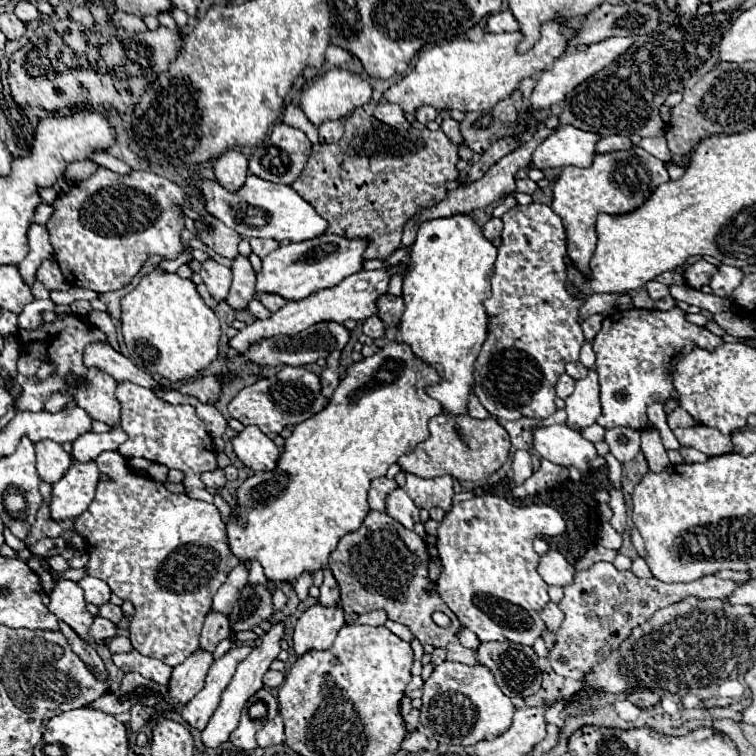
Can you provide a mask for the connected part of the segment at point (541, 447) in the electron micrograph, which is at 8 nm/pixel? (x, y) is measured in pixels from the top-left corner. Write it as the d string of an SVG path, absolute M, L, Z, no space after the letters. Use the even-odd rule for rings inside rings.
M551 425L551 427L533 427L533 449L539 457L563 465L563 467L577 467L581 473L589 471L587 459L597 457L593 443L581 437L579 431L569 429L565 425Z

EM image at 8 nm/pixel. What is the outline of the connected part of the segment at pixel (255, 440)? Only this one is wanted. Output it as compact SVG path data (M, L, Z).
M249 425L233 437L233 451L253 471L271 471L277 467L279 447L257 427Z

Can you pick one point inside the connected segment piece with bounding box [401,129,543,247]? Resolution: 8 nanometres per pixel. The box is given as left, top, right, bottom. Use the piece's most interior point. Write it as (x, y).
(500, 179)

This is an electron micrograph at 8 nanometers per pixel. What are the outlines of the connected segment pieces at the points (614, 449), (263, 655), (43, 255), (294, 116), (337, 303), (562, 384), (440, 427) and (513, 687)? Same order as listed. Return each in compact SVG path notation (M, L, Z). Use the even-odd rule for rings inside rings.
M629 427L609 429L605 433L605 443L619 463L627 463L641 451L641 433Z
M281 621L273 623L271 629L261 637L261 645L255 647L255 649L251 651L251 655L249 655L247 659L243 659L243 661L237 665L237 671L235 671L235 675L233 675L233 681L231 681L229 687L225 689L225 695L221 695L221 703L219 703L217 711L213 713L213 719L209 721L209 725L207 725L207 727L203 729L203 733L201 733L201 739L203 739L205 747L211 747L211 749L213 749L213 747L219 747L219 745L225 743L225 741L229 739L229 735L237 729L241 709L243 709L245 701L247 701L251 695L255 695L255 693L263 687L261 679L263 679L265 671L269 669L271 661L277 659L277 655L279 655L279 651L281 651L281 645L279 645L279 643L281 643L283 637L285 637L285 625L283 625Z
M33 223L29 227L29 253L27 257L19 263L19 271L25 279L27 285L31 285L35 281L35 271L37 267L41 265L41 261L45 259L51 259L53 257L53 247L51 247L51 241L49 241L49 231L45 225L39 225L39 223Z
M291 99L285 103L285 111L283 111L283 121L285 123L289 123L291 127L297 127L297 129L301 129L303 133L307 133L307 137L309 137L309 141L315 145L317 141L319 141L319 133L317 133L317 127L305 117L305 113L303 113L303 109L297 105L297 103L293 103Z
M399 263L399 265L393 265L389 269L379 269L379 271L359 271L359 273L353 273L349 277L345 277L339 285L331 287L331 289L325 289L325 291L317 291L313 293L309 299L303 299L303 301L289 301L285 307L281 307L277 313L273 313L271 317L267 319L257 319L255 323L247 325L245 329L241 329L233 339L229 339L229 347L233 347L239 355L245 353L251 345L267 339L267 337L275 337L275 335L297 335L301 333L303 329L311 327L313 323L319 323L319 321L337 321L337 323L343 323L347 319L355 319L355 321L363 321L371 315L377 313L377 299L387 293L387 283L389 283L389 277L393 271L399 271L403 273L405 271L405 265Z
M561 375L557 381L557 397L561 397L561 399L569 397L573 387L575 387L575 379L571 379L569 375Z
M441 413L429 421L429 431L431 435L427 441L419 443L415 451L399 459L403 471L425 479L453 475L459 481L479 481L493 475L509 457L509 433L495 417L487 417L481 421L469 415Z
M489 641L489 643L481 643L477 649L477 659L489 667L489 671L493 673L497 685L501 687L501 691L507 697L529 697L533 693L539 691L541 687L541 669L539 669L539 657L533 651L533 647L527 645L517 645L517 643L509 643L509 641Z

